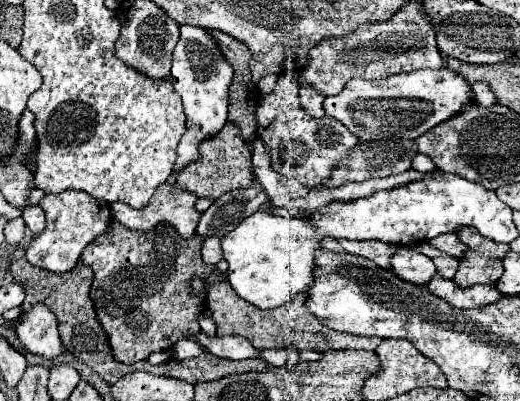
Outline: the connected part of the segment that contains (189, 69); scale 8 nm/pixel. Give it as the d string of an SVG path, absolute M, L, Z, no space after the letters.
M180 25L180 41L178 47L174 49L174 63L172 63L172 85L174 91L182 97L188 131L182 135L180 145L176 149L178 159L174 171L194 161L194 157L198 159L198 143L202 139L216 135L228 121L228 97L232 79L234 79L234 69L222 55L220 43L202 27Z

